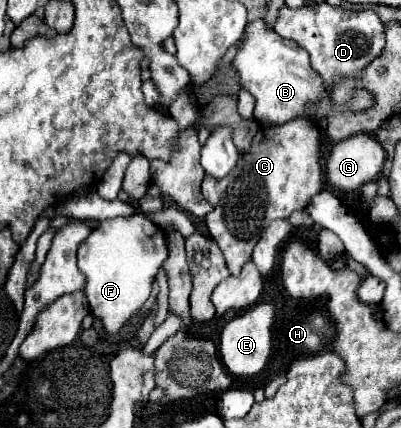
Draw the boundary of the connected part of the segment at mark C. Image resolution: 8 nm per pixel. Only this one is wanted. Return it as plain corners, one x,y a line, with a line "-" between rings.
306,119
262,127
256,133
250,151
240,153
238,165
226,179
212,179
206,175
202,181
202,195
214,205
206,215
206,227
224,253
230,273
238,275
242,265
250,261
252,249
270,221
288,219
290,213
302,211
308,205
308,199
322,191
322,185
318,129

